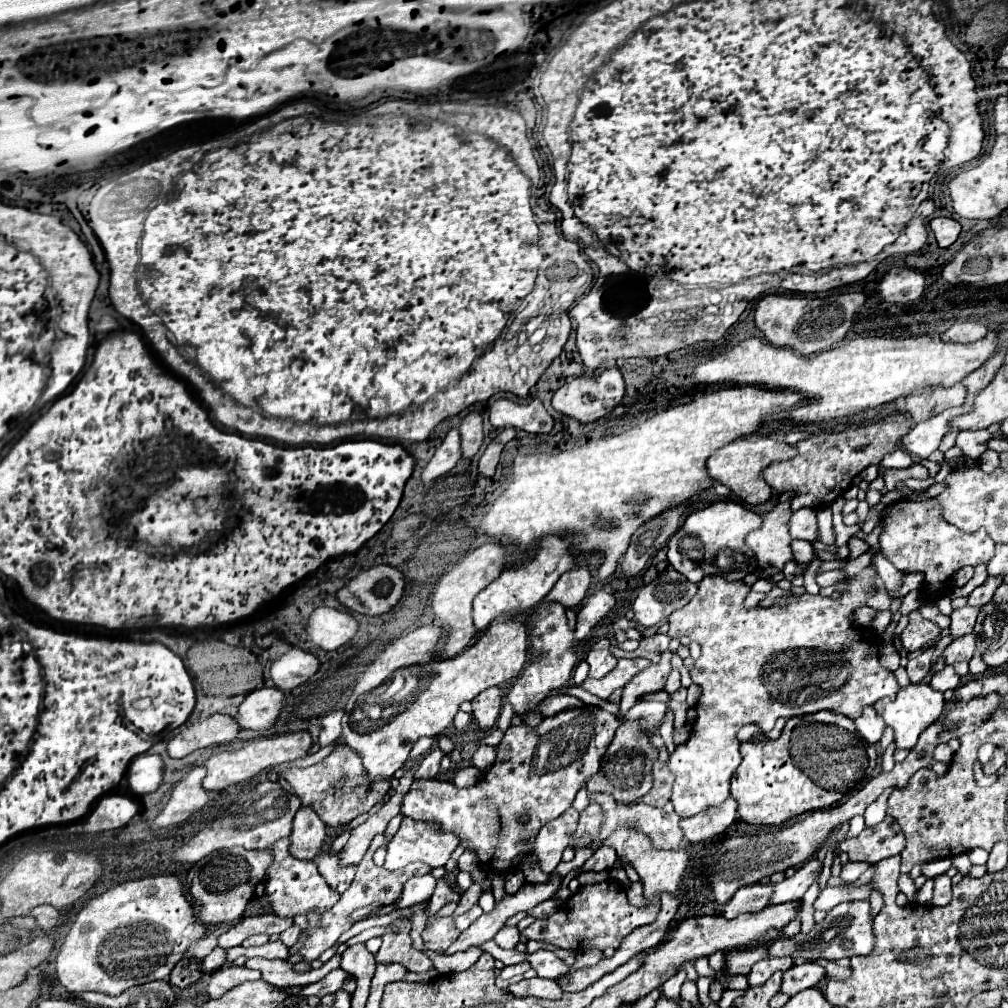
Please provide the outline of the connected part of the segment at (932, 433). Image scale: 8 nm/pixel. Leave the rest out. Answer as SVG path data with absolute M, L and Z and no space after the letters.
M964 403L962 407L946 409L944 413L918 423L908 435L902 437L902 447L920 459L926 459L930 453L934 453L938 449L942 437L950 431L950 419L956 415L970 413L972 409L974 409L972 403Z

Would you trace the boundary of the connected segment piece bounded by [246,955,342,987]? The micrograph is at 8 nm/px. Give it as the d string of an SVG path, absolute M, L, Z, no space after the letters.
M334 955L330 961L326 961L320 969L310 969L310 971L294 971L294 963L290 961L282 961L282 959L248 959L246 967L250 969L258 969L264 977L264 981L276 985L276 987L304 987L310 983L316 983L318 979L322 979L328 971L338 969L340 967L342 957Z

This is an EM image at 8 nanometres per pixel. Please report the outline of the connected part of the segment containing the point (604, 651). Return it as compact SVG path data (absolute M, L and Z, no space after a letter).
M604 637L600 639L588 653L586 661L590 663L590 671L588 671L588 677L594 677L594 679L602 679L606 677L614 667L616 667L616 657L610 653L610 641Z

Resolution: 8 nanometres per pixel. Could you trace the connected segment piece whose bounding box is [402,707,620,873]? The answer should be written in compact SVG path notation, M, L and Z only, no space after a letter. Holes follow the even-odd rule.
M584 707L568 709L554 717L544 717L536 729L528 725L510 727L496 747L496 763L482 775L482 781L466 789L458 789L454 783L440 779L414 781L402 801L402 815L408 815L416 821L438 821L442 825L442 831L456 833L466 849L478 855L482 867L488 873L506 873L510 869L516 869L518 863L536 859L530 853L536 833L542 825L560 817L572 805L578 789L598 771L602 755L612 743L618 725L620 721L612 713L598 707ZM520 815L530 815L530 821L522 825L518 821Z

